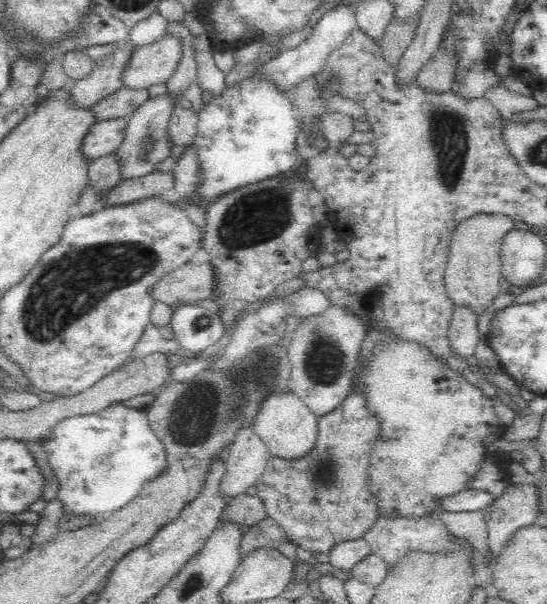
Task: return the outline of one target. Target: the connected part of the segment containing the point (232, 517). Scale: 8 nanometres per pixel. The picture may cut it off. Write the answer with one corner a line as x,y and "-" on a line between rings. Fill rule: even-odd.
244,493
229,498
220,521
230,521
231,523
234,521
239,526
252,526
266,517
263,501
257,498
257,495
251,497

